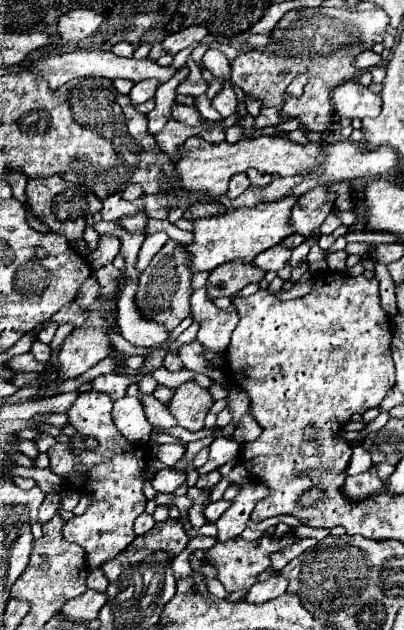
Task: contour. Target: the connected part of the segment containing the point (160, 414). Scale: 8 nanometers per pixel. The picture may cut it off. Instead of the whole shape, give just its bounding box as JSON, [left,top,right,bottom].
[126,384,177,430]

